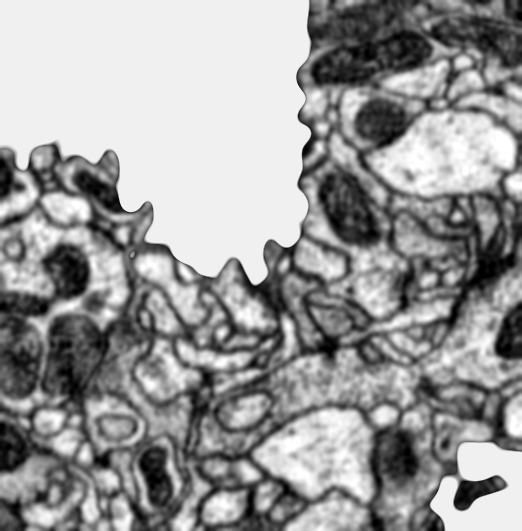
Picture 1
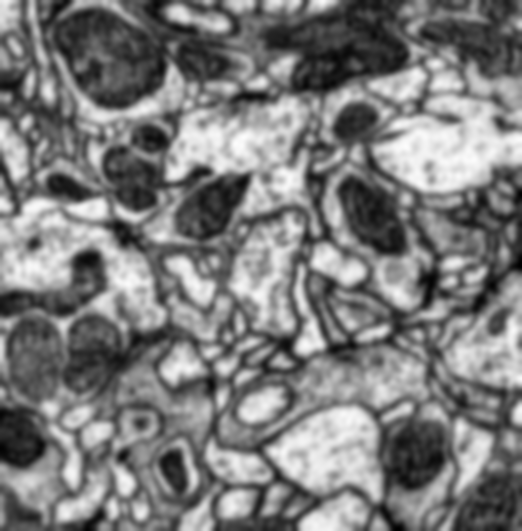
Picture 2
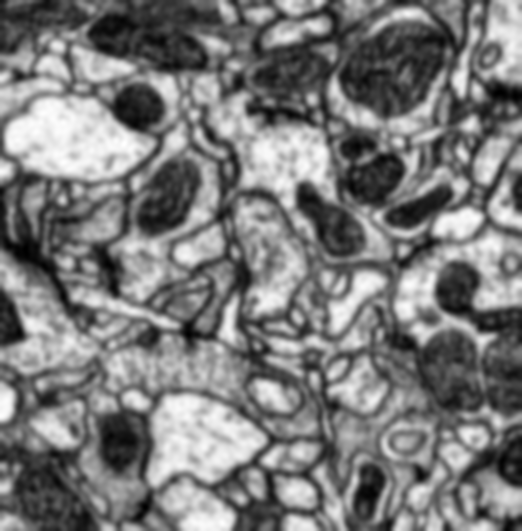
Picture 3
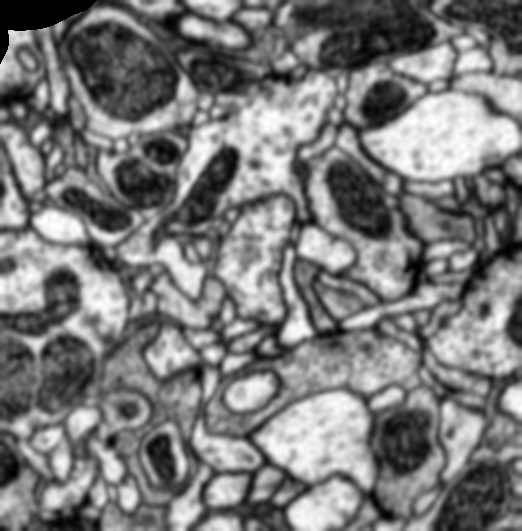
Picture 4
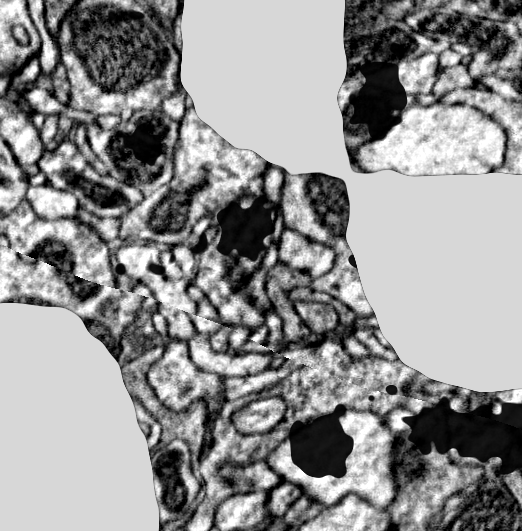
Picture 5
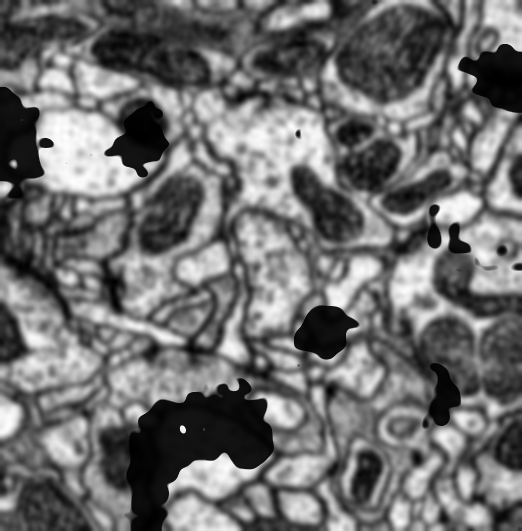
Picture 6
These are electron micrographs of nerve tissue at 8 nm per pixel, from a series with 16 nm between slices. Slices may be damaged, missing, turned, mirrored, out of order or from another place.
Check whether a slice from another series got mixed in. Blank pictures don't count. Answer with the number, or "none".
none

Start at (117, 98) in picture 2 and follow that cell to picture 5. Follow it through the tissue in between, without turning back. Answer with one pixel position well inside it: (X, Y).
(118, 58)

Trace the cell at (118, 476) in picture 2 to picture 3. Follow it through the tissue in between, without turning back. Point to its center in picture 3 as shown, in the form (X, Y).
(417, 498)

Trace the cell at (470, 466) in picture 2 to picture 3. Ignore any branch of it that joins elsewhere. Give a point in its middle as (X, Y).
(63, 428)

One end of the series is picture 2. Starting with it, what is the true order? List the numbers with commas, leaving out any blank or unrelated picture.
2, 4, 6, 3, 1, 5

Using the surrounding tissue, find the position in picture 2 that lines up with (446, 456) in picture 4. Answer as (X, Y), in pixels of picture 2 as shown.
(458, 469)

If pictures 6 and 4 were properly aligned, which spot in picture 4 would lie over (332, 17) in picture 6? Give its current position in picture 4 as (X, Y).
(182, 34)

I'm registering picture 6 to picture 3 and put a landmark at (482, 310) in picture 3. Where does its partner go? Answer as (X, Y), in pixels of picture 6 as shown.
(479, 295)

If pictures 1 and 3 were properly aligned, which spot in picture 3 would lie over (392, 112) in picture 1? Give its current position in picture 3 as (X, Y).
(126, 97)

